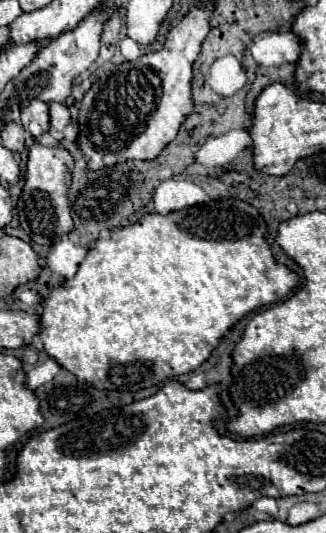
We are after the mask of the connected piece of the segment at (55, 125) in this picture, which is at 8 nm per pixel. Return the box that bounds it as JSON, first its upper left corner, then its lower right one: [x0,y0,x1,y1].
[49,102,71,140]

